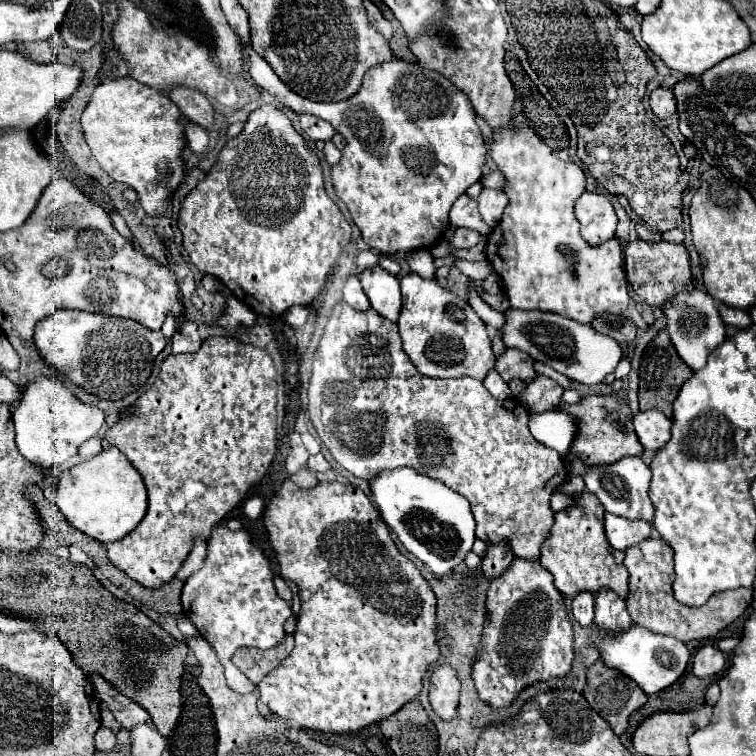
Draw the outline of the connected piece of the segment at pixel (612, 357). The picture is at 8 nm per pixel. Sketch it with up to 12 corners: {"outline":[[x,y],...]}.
{"outline":[[505,310],[507,348],[581,384],[603,382],[623,354],[591,326]]}

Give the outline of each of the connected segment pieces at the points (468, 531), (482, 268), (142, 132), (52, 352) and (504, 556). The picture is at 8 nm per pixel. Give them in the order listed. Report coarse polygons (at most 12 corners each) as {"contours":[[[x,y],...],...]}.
{"contours":[[[411,468],[369,490],[385,524],[433,574],[476,540],[470,503]],[[489,260],[457,262],[457,268],[477,280],[495,274]],[[130,76],[81,116],[101,168],[165,210],[185,178],[181,110]],[[55,310],[47,366],[101,400],[147,382],[167,342],[133,320]],[[505,542],[489,546],[483,558],[483,570],[497,578],[511,560],[513,552]]]}

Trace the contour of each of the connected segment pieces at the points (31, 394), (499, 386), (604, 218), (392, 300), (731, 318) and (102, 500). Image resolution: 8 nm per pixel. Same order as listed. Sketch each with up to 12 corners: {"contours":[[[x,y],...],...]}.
{"contours":[[[47,374],[13,410],[19,452],[53,468],[105,414]],[[489,370],[483,386],[497,400],[511,398],[507,382]],[[603,194],[577,198],[575,216],[589,246],[615,236],[617,216]],[[379,266],[359,280],[371,308],[397,322],[401,292],[397,276]],[[719,306],[725,324],[739,330],[749,328],[753,322],[747,312]],[[113,446],[59,476],[55,504],[109,544],[147,512],[141,474]]]}

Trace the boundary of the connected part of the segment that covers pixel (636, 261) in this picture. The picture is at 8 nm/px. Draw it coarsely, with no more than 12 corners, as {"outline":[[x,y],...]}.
{"outline":[[629,242],[627,276],[657,308],[693,278],[683,244]]}

